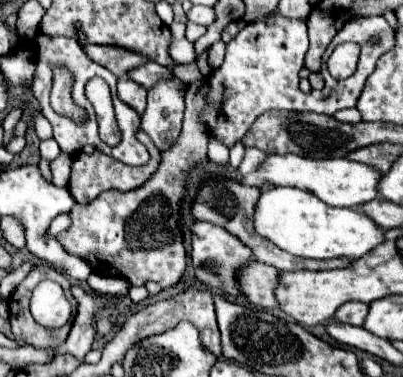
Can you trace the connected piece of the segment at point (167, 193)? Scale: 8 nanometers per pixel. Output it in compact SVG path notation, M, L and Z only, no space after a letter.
M204 80L192 82L186 94L182 134L168 152L162 152L158 172L142 188L130 192L106 190L90 204L74 204L72 226L60 232L56 238L66 250L82 256L92 266L92 272L102 276L118 274L134 284L154 280L162 288L178 284L186 268L186 250L182 244L182 234L178 232L178 202L184 192L182 174L192 164L206 158L208 134L200 120L202 110L206 108L206 98L208 84Z

